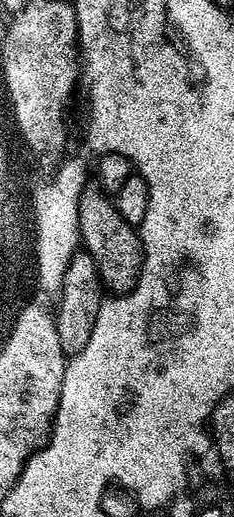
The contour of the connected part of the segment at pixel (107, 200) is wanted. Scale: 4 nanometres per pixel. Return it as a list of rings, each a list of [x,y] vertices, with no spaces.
[[[83,187],[82,195],[78,197],[78,235],[85,251],[96,262],[98,279],[111,293],[125,294],[134,287],[138,281],[138,273],[142,271],[142,241],[135,225],[124,222],[120,210],[114,205],[113,199],[103,192],[101,187]]]

